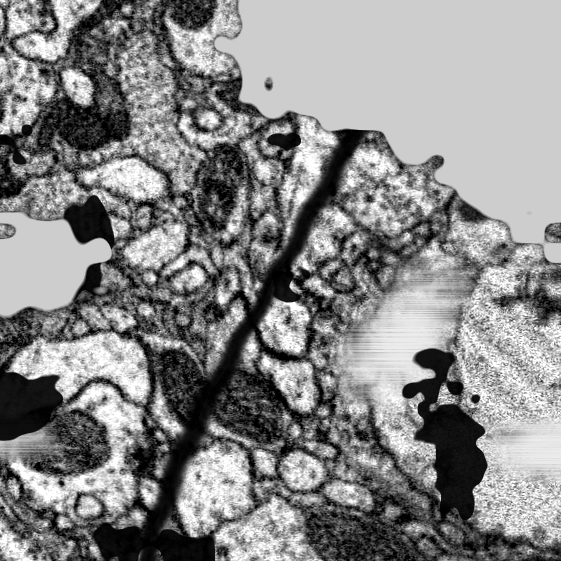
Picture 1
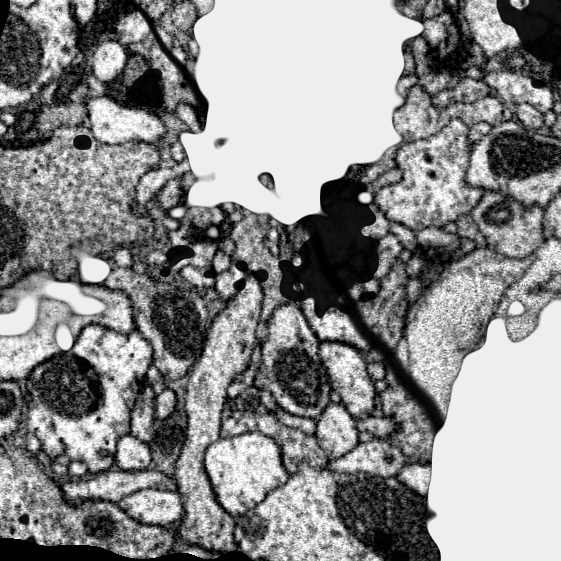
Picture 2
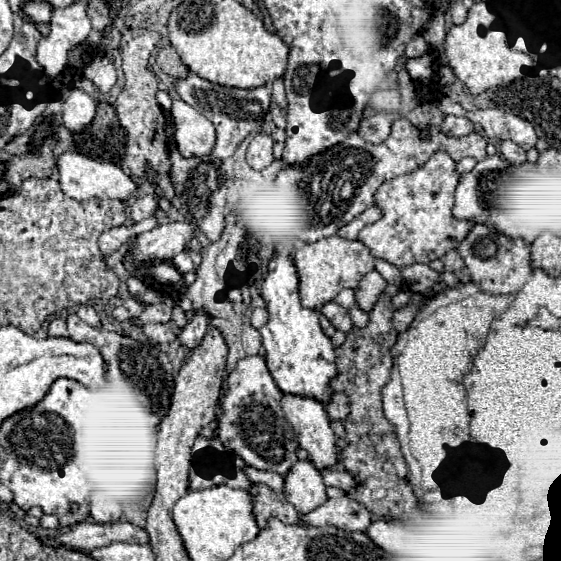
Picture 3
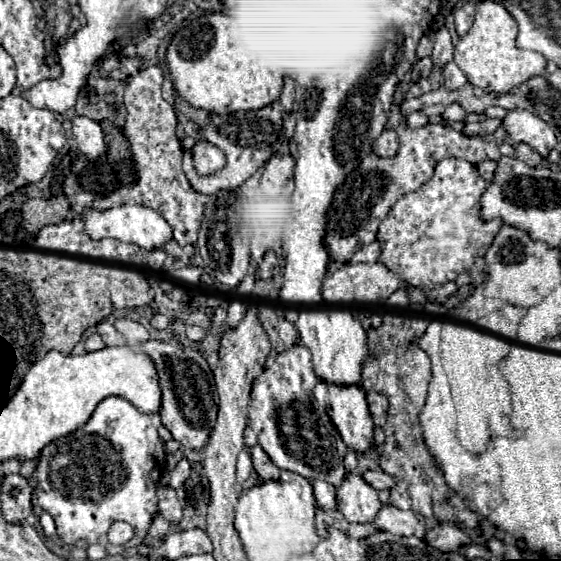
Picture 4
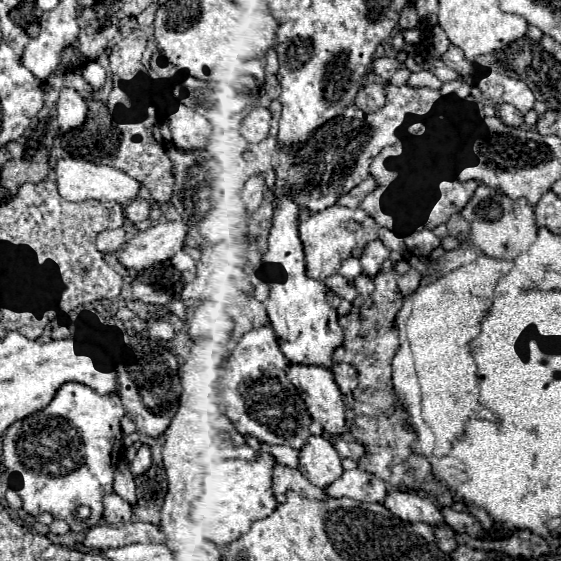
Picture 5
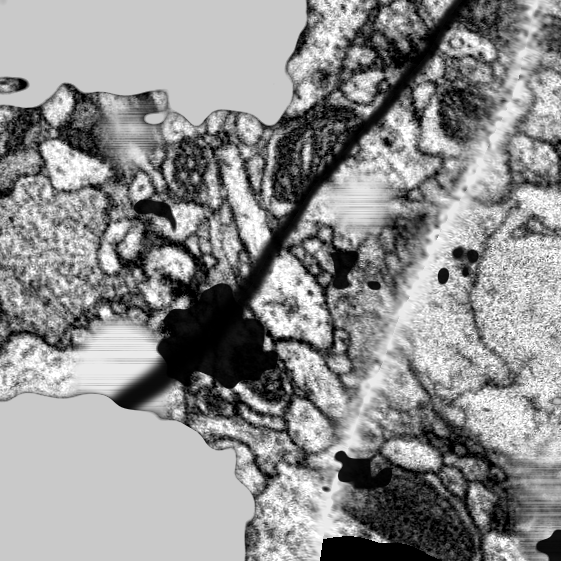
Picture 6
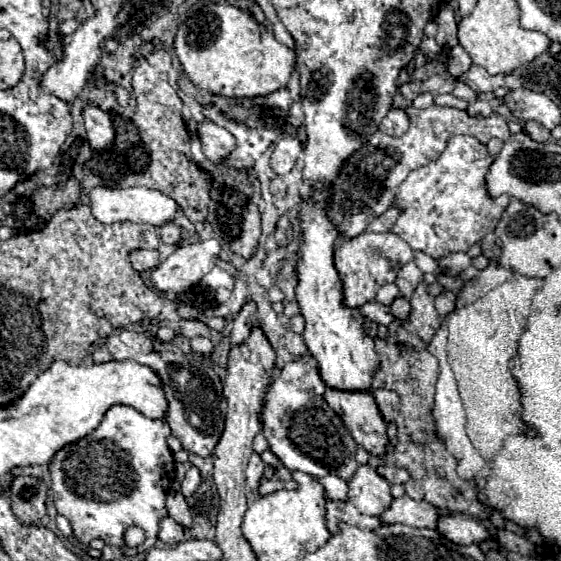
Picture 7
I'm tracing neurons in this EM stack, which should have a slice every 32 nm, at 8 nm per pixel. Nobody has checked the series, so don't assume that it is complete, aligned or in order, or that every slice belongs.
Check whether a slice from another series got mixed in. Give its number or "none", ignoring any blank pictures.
none

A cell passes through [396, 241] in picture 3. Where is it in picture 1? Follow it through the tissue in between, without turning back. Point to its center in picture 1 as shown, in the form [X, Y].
[390, 184]

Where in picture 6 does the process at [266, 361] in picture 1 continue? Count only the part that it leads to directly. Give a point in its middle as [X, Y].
[307, 367]

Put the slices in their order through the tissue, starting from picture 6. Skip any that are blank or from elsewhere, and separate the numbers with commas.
6, 2, 3, 5, 7, 4, 1

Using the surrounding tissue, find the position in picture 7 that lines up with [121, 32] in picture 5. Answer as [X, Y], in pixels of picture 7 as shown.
[145, 53]

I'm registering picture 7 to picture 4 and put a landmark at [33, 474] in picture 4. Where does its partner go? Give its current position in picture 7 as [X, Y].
[45, 476]

